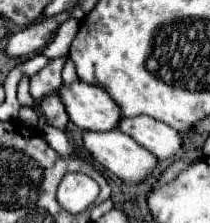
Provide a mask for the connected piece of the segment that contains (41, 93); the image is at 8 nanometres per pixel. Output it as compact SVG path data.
M67 57L51 59L49 65L45 65L37 75L31 77L31 95L35 101L41 101L45 95L55 93L63 85L61 71L63 71L65 61L67 61Z

